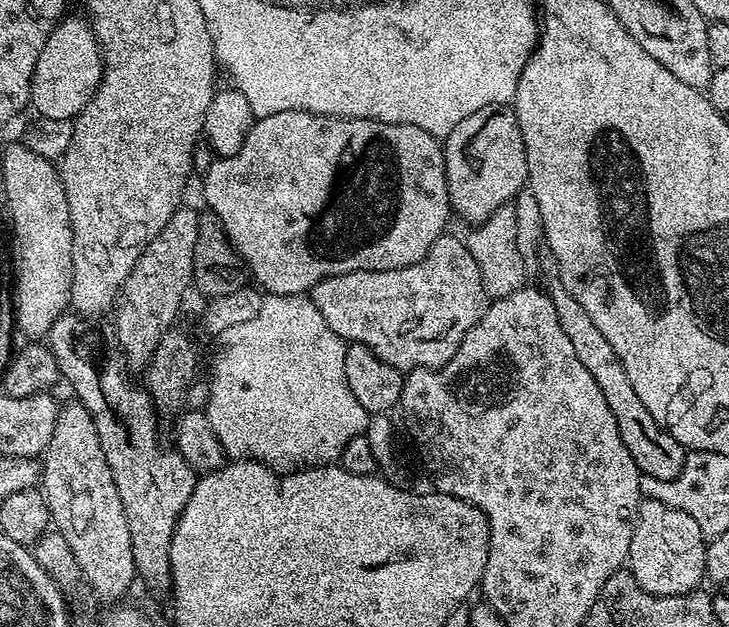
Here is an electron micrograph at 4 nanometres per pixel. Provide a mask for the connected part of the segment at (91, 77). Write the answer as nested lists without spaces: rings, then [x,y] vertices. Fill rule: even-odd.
[[[65,18],[46,38],[32,75],[31,107],[46,119],[72,120],[90,102],[104,75],[104,61],[89,21]]]

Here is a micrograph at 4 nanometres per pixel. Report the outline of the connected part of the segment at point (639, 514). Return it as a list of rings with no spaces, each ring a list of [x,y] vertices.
[[[641,499],[633,521],[628,568],[640,588],[655,596],[684,596],[695,591],[705,579],[707,541],[690,514],[668,507],[654,499]]]

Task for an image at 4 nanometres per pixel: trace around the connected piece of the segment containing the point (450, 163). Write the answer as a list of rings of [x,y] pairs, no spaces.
[[[491,104],[466,118],[460,124],[454,139],[448,138],[442,144],[446,182],[448,183],[448,203],[451,211],[456,212],[472,226],[483,224],[499,207],[516,199],[517,194],[526,188],[528,182],[528,154],[522,142],[516,113],[508,104]]]

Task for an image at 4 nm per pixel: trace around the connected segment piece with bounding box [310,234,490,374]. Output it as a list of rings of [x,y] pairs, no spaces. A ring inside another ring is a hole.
[[[451,234],[439,236],[421,260],[405,268],[327,276],[310,289],[310,299],[341,341],[364,344],[379,360],[405,374],[414,368],[441,368],[450,362],[464,335],[480,321],[490,303],[478,264],[465,241]]]

